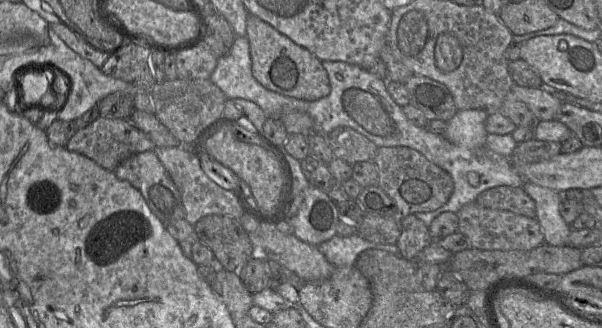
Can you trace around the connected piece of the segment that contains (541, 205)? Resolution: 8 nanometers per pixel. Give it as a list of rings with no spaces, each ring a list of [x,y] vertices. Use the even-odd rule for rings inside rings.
[[[526,182],[522,188],[535,202],[535,218],[543,233],[543,244],[569,245],[571,226],[565,223],[560,214],[561,194],[530,182]]]

